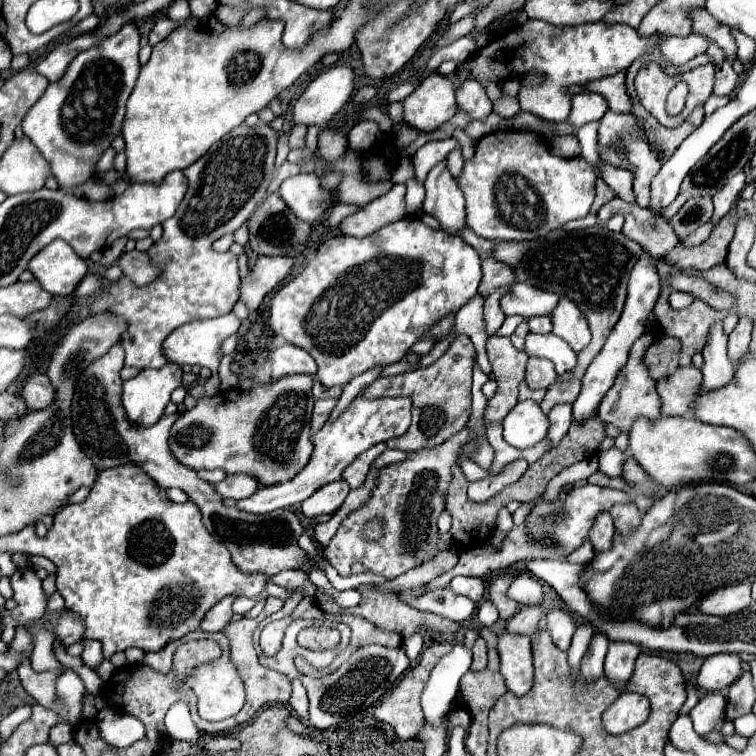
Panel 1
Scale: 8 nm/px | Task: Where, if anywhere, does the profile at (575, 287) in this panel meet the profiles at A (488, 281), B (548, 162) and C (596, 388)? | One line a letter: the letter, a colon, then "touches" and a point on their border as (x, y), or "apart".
A: touches (506, 264)
B: touches (529, 238)
C: touches (612, 327)

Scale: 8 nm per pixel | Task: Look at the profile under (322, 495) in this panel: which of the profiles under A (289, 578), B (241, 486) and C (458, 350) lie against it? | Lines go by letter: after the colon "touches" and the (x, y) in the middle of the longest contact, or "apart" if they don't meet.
A: apart
B: apart
C: touches (346, 482)

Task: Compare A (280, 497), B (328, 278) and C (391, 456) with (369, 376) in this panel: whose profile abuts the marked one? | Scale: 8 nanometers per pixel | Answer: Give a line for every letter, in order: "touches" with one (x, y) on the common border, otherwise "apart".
A: touches (344, 409)
B: touches (362, 373)
C: apart

